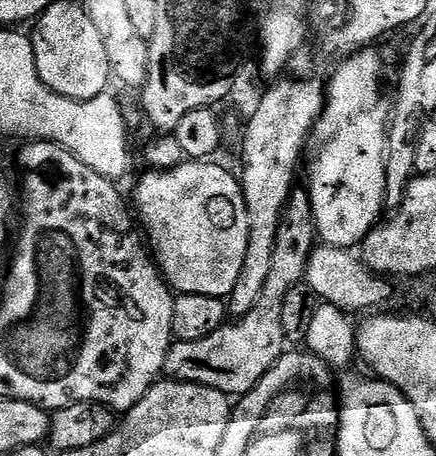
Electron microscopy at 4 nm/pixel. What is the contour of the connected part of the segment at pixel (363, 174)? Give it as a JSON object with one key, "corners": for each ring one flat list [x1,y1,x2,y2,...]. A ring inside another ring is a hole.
{"corners":[[366,47,338,62,340,65,336,67,331,82,326,82,325,104,313,130,314,140,319,140,319,150,307,169,305,182,307,198,311,200,311,218,315,221,318,240,338,249,351,249,362,243,380,220,379,212,385,209,389,105,383,102,383,93,379,90,383,61,373,50]]}

